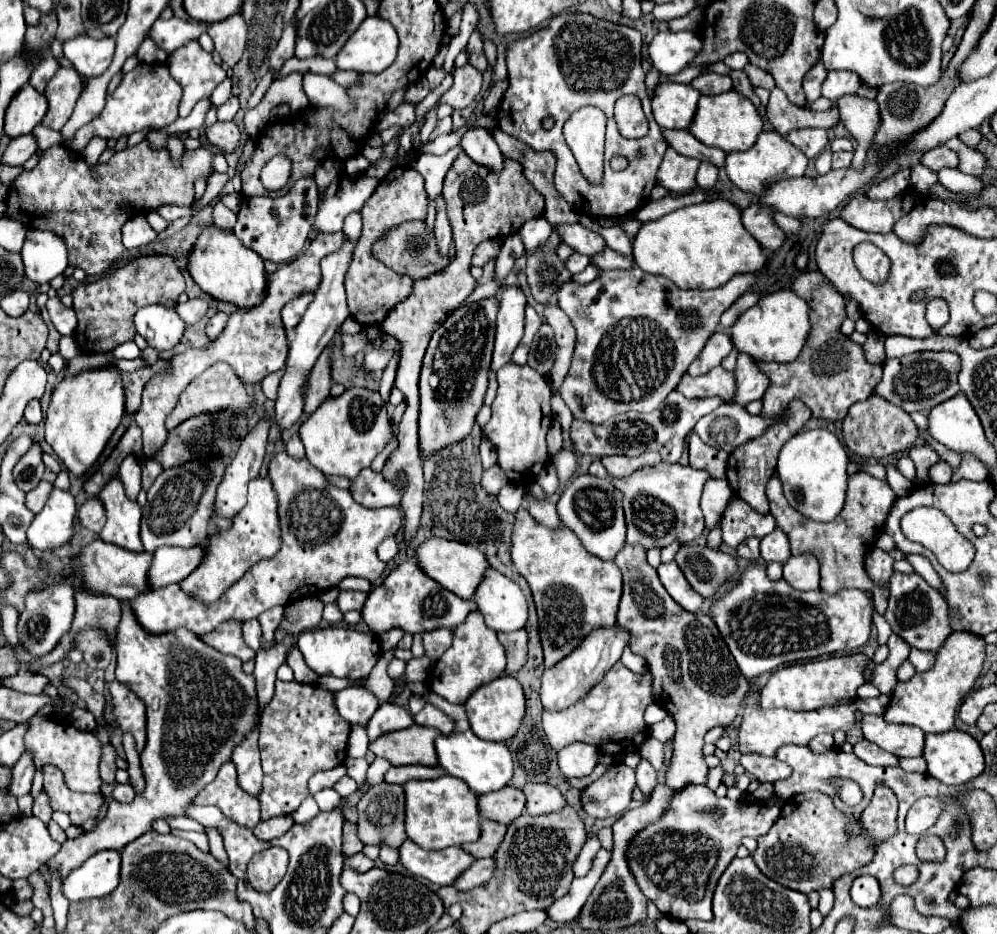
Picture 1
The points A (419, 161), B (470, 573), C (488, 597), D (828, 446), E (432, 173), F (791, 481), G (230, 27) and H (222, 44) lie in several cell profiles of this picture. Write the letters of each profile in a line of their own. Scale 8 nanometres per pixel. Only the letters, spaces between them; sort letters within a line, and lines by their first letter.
A E
B
C
D F
G H

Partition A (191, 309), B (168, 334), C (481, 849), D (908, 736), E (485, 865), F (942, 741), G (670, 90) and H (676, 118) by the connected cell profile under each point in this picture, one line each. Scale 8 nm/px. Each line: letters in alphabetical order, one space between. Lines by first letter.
A
B
C
D
E
F
G H

